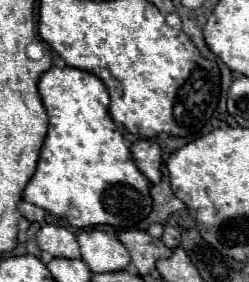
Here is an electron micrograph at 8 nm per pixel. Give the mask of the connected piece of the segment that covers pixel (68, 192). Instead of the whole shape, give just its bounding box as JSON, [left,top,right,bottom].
[23,67,151,229]

